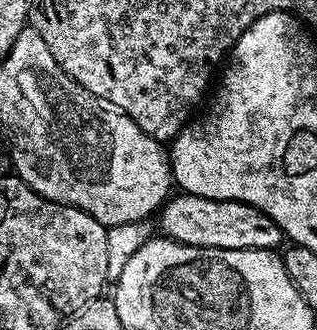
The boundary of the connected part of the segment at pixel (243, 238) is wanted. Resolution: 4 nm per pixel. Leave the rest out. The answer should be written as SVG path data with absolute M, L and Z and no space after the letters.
M182 192L181 197L170 196L159 210L160 232L183 243L204 249L272 249L283 241L283 234L275 219L242 201L220 201Z

